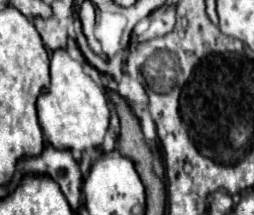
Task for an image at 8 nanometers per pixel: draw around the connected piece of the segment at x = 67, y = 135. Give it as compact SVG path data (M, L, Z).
M56 50L50 60L50 90L38 98L38 120L46 140L54 148L68 148L74 154L100 148L110 120L110 102L100 76L96 72L84 72L66 50Z

